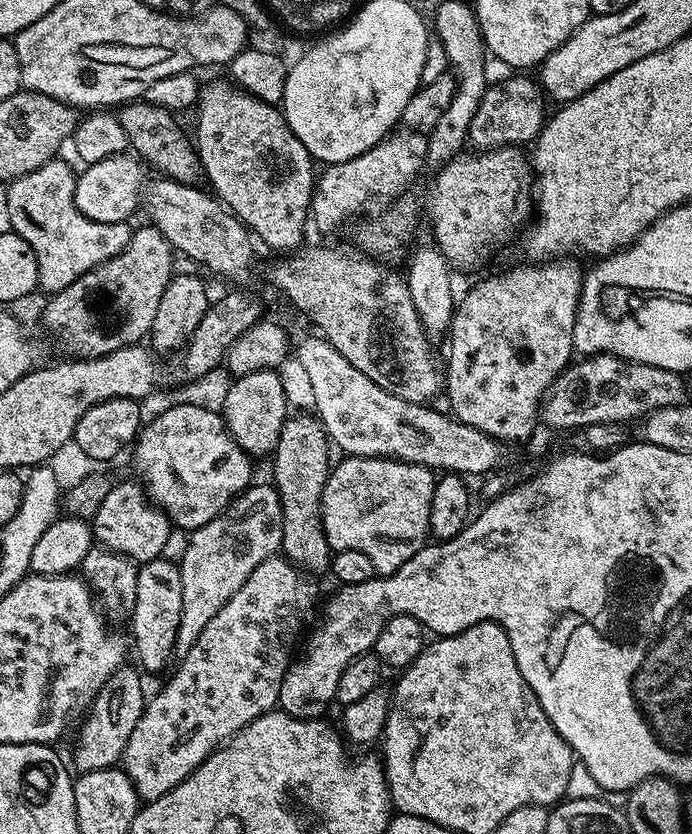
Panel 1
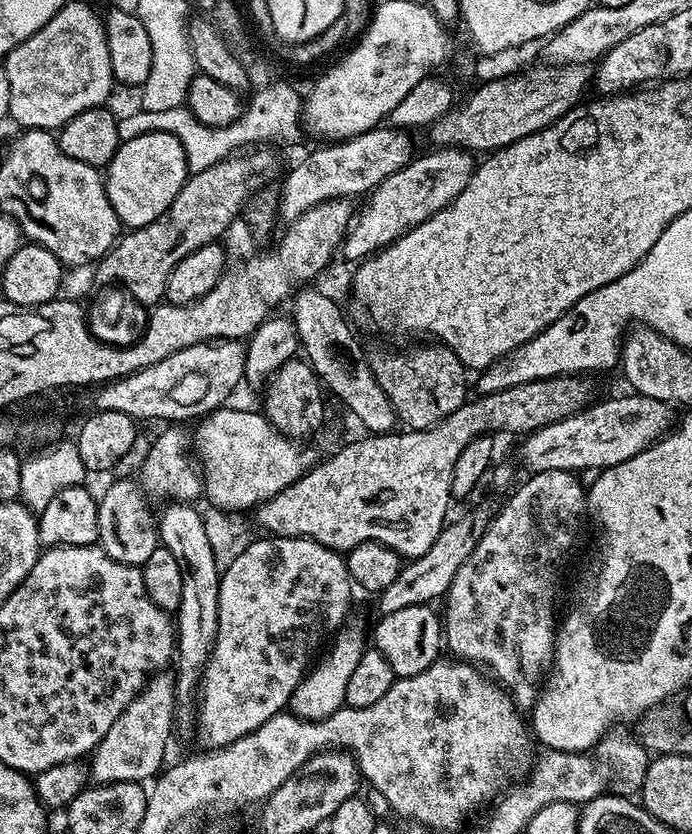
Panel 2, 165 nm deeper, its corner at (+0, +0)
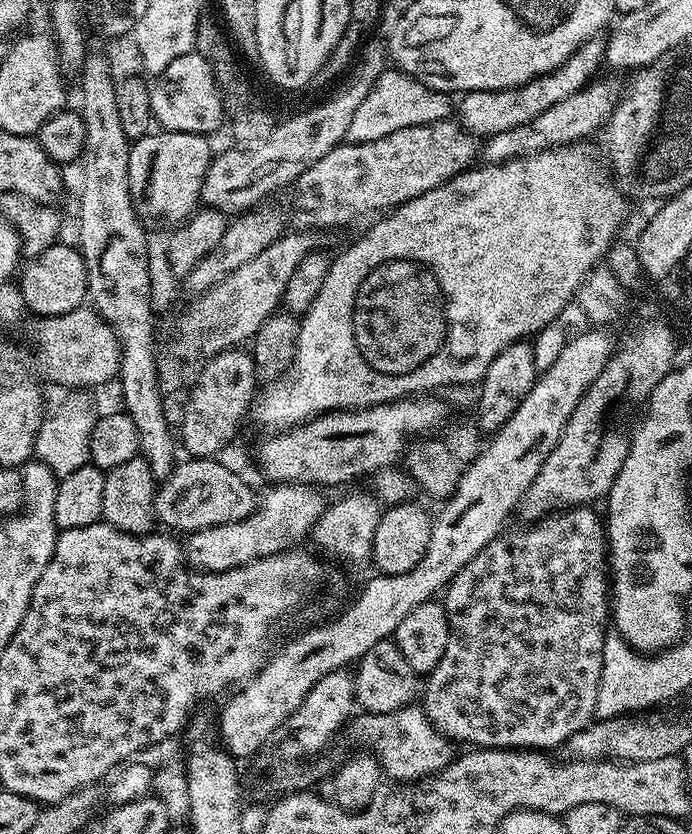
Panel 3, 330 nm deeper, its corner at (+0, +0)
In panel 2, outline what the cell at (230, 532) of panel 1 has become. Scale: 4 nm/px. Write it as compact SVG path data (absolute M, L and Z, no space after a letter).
M171 671L156 673L134 702L106 730L106 738L90 756L90 776L96 784L130 782L140 784L151 781L165 767L164 755L168 752L168 739L174 736L176 718L176 677Z

